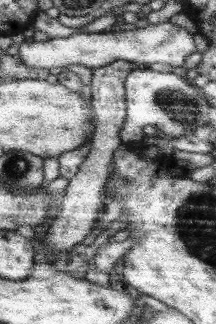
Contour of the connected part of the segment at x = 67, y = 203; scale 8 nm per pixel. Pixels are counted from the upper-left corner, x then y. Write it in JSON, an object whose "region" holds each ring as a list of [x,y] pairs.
{"region":[[[117,60],[95,69],[92,91],[94,93],[94,111],[96,116],[94,144],[87,160],[83,162],[81,171],[73,178],[66,189],[66,196],[62,201],[62,211],[51,223],[45,245],[37,250],[37,265],[48,267],[57,256],[57,250],[71,250],[75,245],[83,243],[87,235],[95,228],[94,223],[99,220],[103,205],[107,199],[104,191],[109,173],[112,171],[112,159],[115,151],[122,144],[120,131],[126,118],[125,83],[129,73],[136,67],[131,61]]]}

